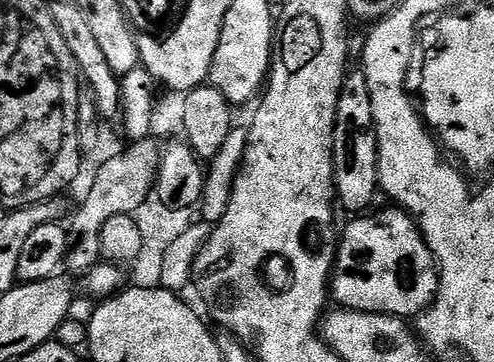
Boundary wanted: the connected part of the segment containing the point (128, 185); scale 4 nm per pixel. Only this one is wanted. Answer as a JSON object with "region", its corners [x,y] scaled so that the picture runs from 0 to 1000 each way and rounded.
{"region":[[[308,384],[269,387],[261,412],[251,412],[245,423],[227,423],[219,428],[215,450],[206,450],[198,486],[192,489],[190,517],[182,533],[160,558],[154,591],[146,599],[146,622],[136,624],[138,669],[134,671],[134,704],[130,707],[128,740],[140,757],[156,754],[168,760],[180,754],[192,732],[204,729],[202,685],[206,682],[206,627],[215,627],[215,613],[231,605],[231,594],[247,594],[249,588],[273,591],[275,577],[283,577],[298,561],[300,544],[310,541],[316,517],[316,486],[324,470],[324,425],[326,403],[318,403]]]}

